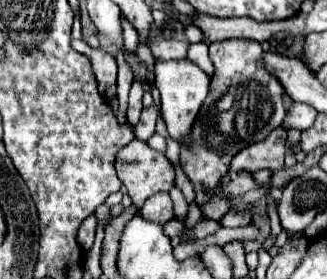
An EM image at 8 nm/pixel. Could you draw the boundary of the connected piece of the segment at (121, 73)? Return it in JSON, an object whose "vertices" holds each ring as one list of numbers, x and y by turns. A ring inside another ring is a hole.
{"vertices":[[120,49,115,58,118,66,118,101,120,105,120,113,117,115,117,120,120,125,124,125,127,122,128,91,130,91,130,85,132,85,132,79,134,79,132,69,125,62,123,50]]}

